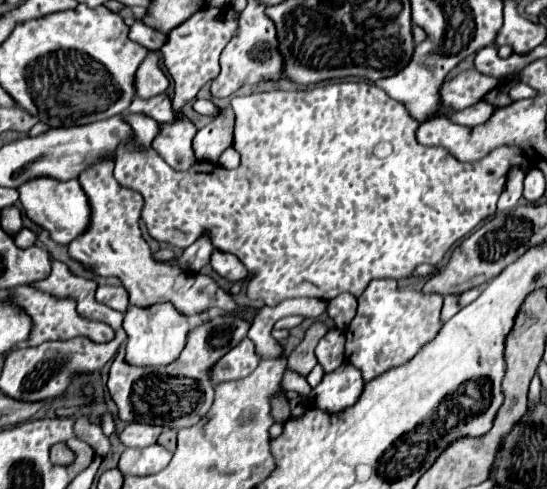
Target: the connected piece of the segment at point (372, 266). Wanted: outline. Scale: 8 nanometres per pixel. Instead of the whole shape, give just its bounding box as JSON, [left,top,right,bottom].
[114,77,528,306]

